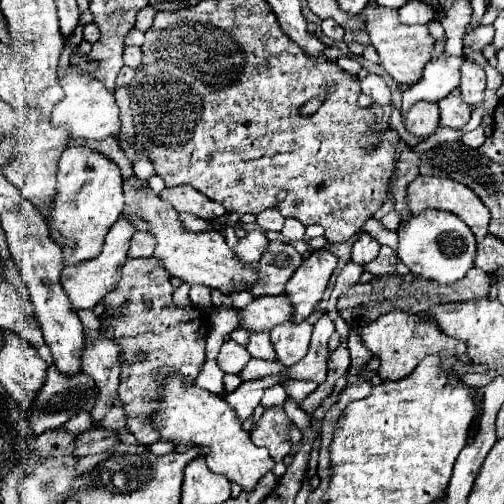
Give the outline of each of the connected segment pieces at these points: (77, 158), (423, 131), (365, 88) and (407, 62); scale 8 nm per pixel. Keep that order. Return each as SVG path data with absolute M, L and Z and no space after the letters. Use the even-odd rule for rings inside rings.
M74 146L66 148L60 156L56 170L56 196L44 216L48 230L58 230L72 246L60 246L64 266L76 266L86 260L92 260L102 252L104 236L110 226L124 212L124 194L122 194L122 174L120 168L102 156L96 150Z
M416 102L408 110L406 120L404 120L404 126L406 126L406 130L412 136L424 140L424 138L428 138L436 130L438 120L440 120L438 104L432 104L432 102Z
M368 74L368 76L362 80L362 92L364 92L366 96L370 96L370 98L374 100L374 104L378 104L378 106L390 104L390 88L386 86L386 82L384 82L382 76Z
M366 6L360 14L364 20L366 32L370 36L370 42L380 58L380 66L396 80L396 82L406 82L414 84L422 78L422 70L426 62L430 60L430 52L434 48L434 38L428 34L426 26L408 26L402 24L398 18L398 10L394 8L380 8L376 6Z

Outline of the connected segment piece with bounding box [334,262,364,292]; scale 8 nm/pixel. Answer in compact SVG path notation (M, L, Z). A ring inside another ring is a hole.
M348 262L348 264L340 270L340 274L338 274L338 278L336 278L336 286L334 286L336 292L344 292L344 290L350 288L352 284L356 284L362 272L364 272L362 266L356 266L354 262Z

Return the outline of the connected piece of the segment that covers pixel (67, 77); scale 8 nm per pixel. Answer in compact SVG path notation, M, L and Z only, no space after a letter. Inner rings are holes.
M74 66L66 68L66 74L60 78L64 98L52 110L52 124L66 126L72 138L88 138L88 140L104 140L120 130L120 110L114 96L104 88L104 84L96 78L90 78L78 72Z

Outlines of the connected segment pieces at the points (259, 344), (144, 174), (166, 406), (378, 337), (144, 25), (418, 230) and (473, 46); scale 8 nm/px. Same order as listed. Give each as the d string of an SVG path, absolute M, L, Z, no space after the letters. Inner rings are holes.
M254 332L250 334L250 342L248 342L248 352L252 354L252 358L262 358L262 360L276 360L276 352L270 344L270 336L268 332Z
M136 156L136 162L134 162L134 174L136 174L142 182L148 182L150 176L154 176L156 172L154 172L154 166L152 166L152 162L150 162L148 158Z
M158 374L160 380L160 398L156 412L150 414L152 428L158 432L160 440L172 442L172 444L188 444L194 442L196 446L208 444L206 464L212 472L220 472L228 476L230 482L236 482L242 486L242 490L254 490L256 482L272 470L274 460L266 452L266 448L254 446L248 432L242 430L242 424L238 422L234 410L216 394L202 390L194 384L186 384L180 374L164 376Z
M402 310L388 312L388 314L380 316L378 320L362 326L360 340L372 352L372 356L376 356L380 360L378 376L382 380L392 380L392 382L406 378L418 366L418 362L428 354L432 354L432 356L466 354L466 344L462 344L462 340L454 340L454 338L446 336L444 332L440 332L438 326L434 326L426 320L420 320L418 316L410 316Z
M152 6L142 8L142 10L138 12L138 16L136 16L136 28L138 28L140 32L146 32L146 30L152 26L152 18L154 18L154 14L156 14L156 10L154 10Z
M424 210L398 230L400 260L418 276L436 280L440 284L454 284L474 266L476 238L472 230L456 216L446 210Z
M478 26L476 30L464 34L464 46L470 50L482 50L492 42L492 38L494 38L492 26Z

